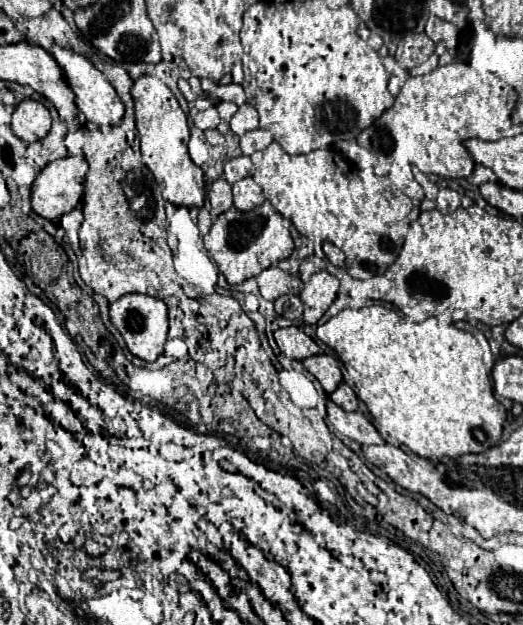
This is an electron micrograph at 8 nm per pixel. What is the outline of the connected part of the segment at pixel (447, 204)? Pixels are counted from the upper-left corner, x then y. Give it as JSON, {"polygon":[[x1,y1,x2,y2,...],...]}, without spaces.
{"polygon":[[443,188,435,202,437,202,437,210,455,212,461,206,461,196,455,190,451,190,451,188]]}

